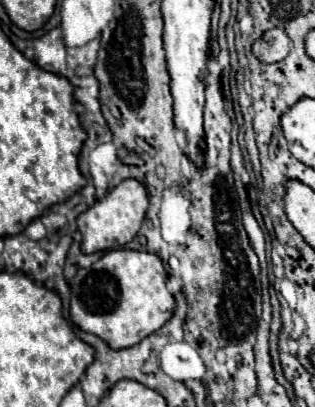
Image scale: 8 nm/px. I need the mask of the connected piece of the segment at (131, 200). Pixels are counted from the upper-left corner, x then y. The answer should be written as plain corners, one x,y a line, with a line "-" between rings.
133,178
123,180
103,200
95,202
89,210
85,210
77,218
77,226
83,236
81,252
93,254
93,252
101,252
101,250
115,250
115,248
121,248
123,244
131,242
145,220
147,208
149,208
149,198
147,198
145,186

